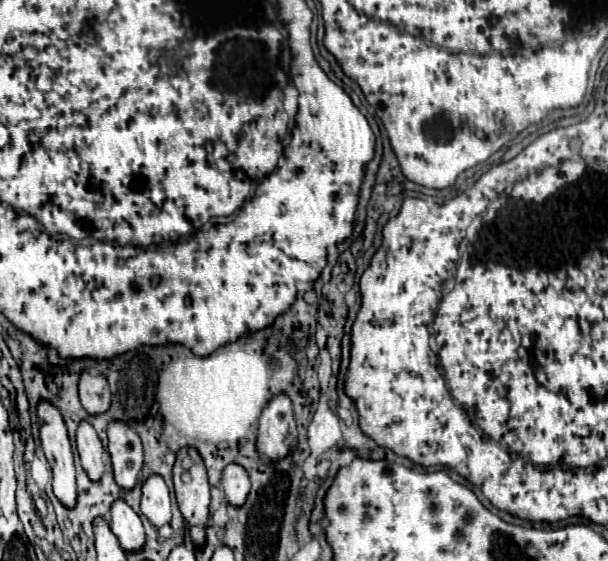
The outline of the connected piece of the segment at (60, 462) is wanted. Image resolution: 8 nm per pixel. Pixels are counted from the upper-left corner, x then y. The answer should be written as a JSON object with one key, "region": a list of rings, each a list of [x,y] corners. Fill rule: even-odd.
{"region":[[[46,401],[38,405],[38,417],[44,421],[40,429],[40,441],[44,455],[54,471],[54,495],[64,507],[72,509],[76,505],[76,475],[66,425],[60,411]]]}

